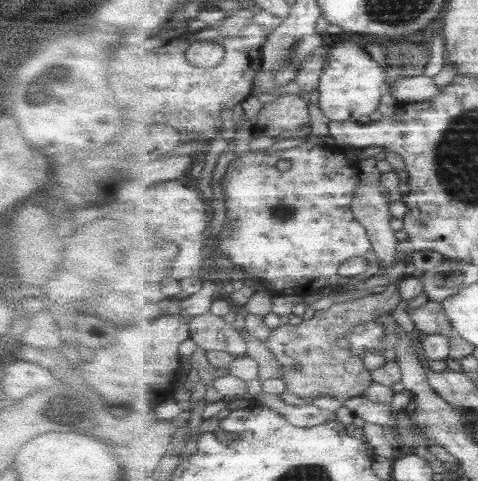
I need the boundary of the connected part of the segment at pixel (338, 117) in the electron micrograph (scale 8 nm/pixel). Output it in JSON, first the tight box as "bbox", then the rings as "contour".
{"bbox":[320,43,388,123],"contour":[[[340,43],[328,54],[321,77],[320,105],[330,121],[372,123],[371,115],[382,105],[387,92],[388,80],[382,65],[366,52],[363,43]]]}

